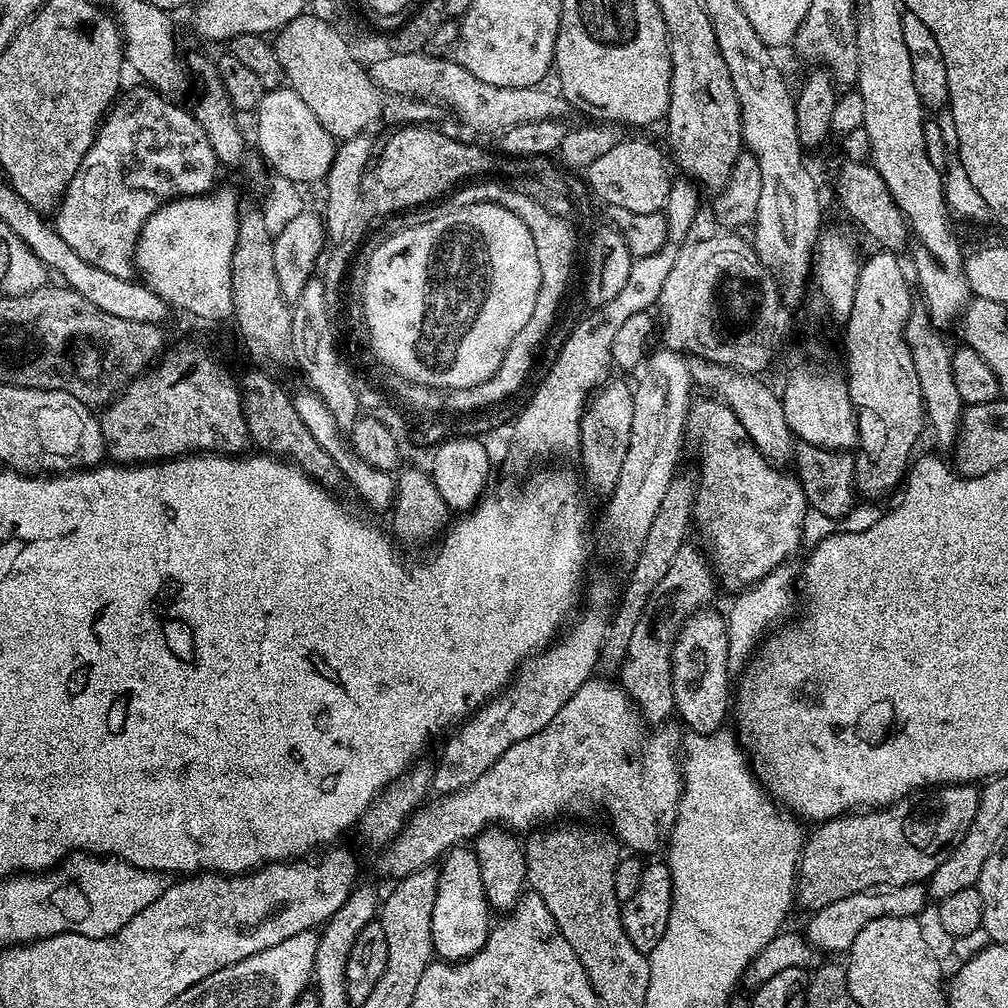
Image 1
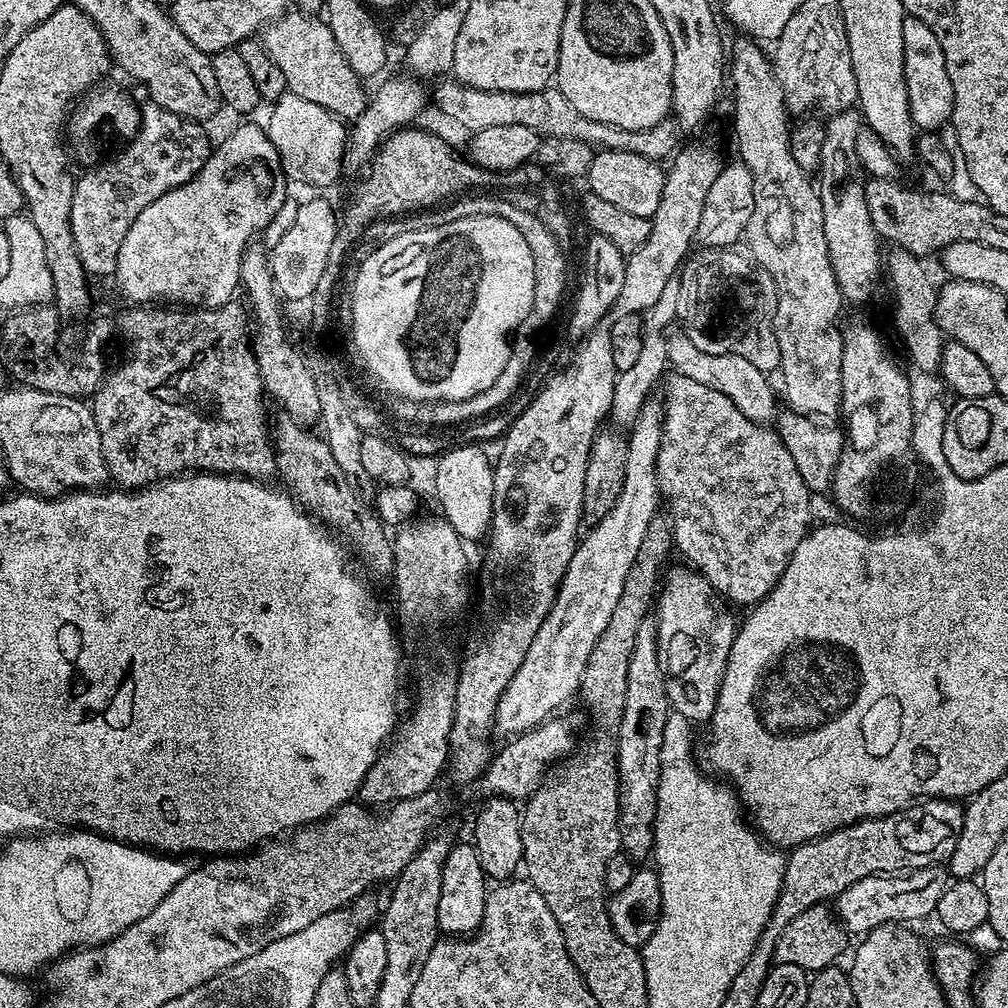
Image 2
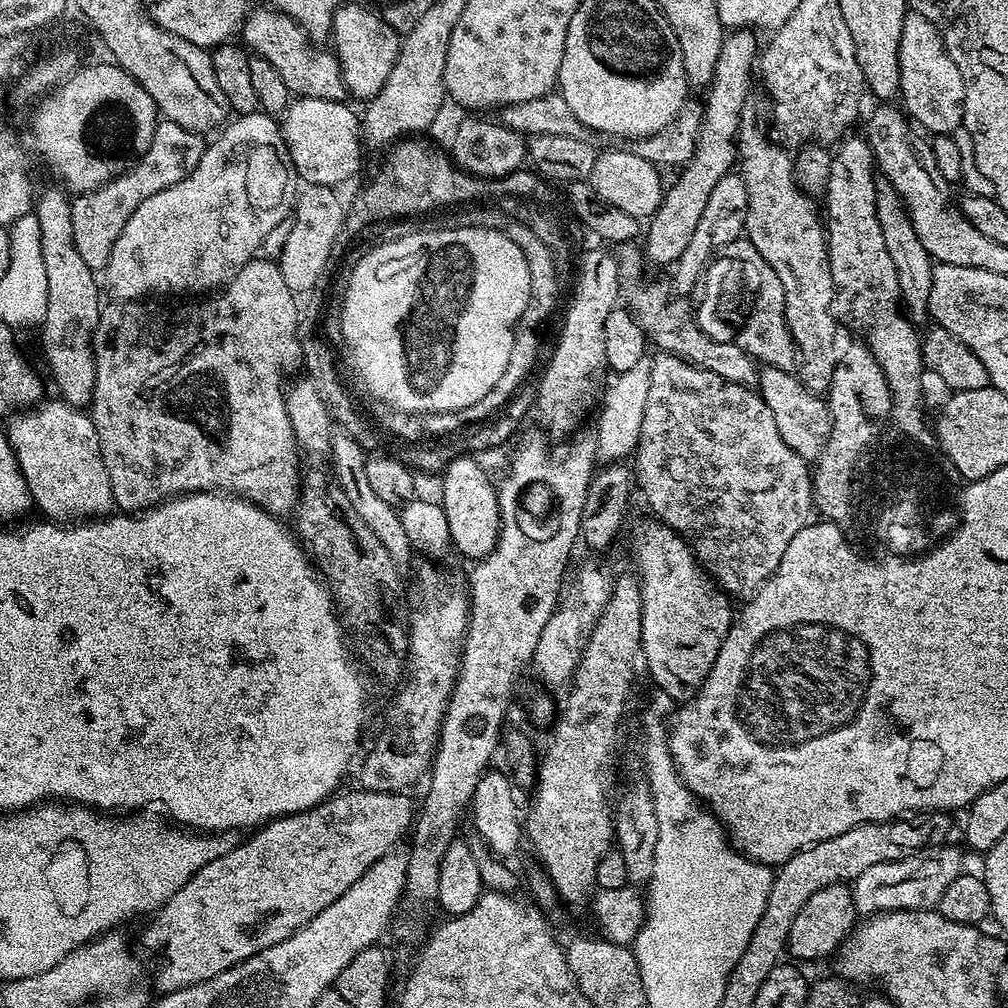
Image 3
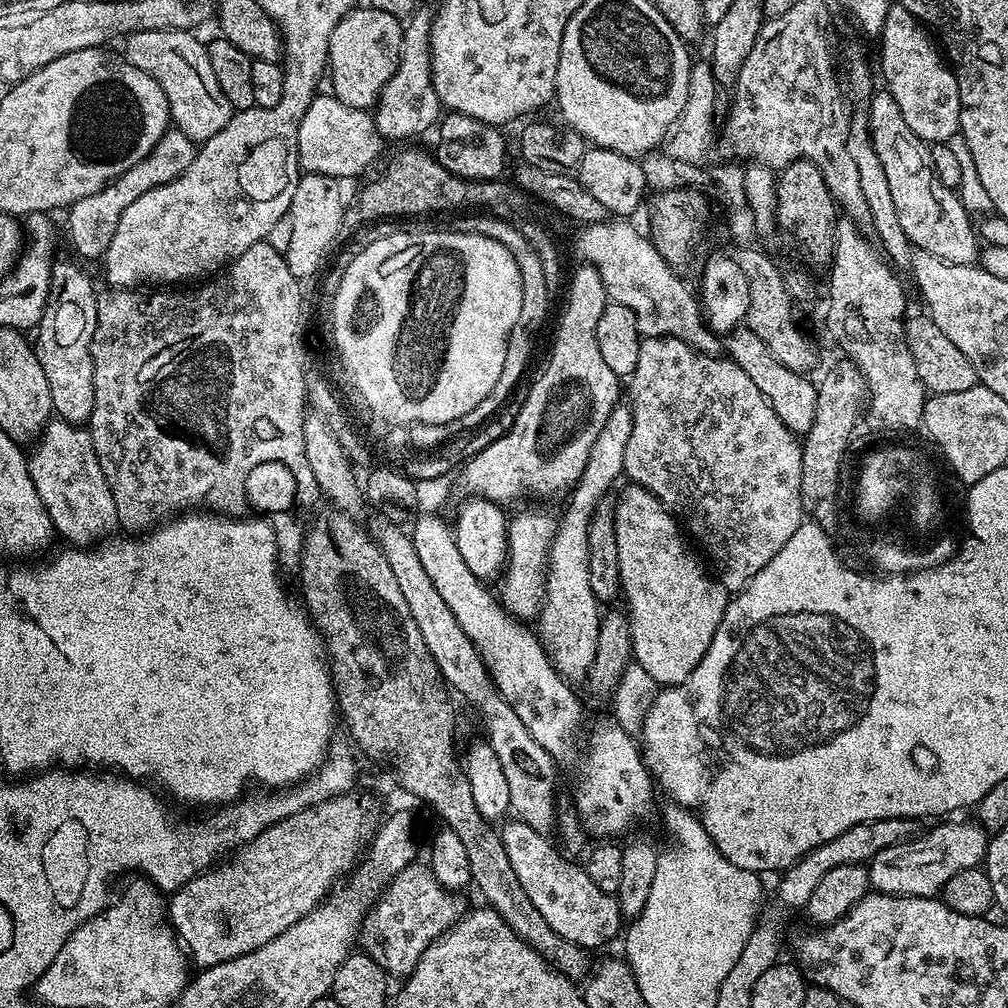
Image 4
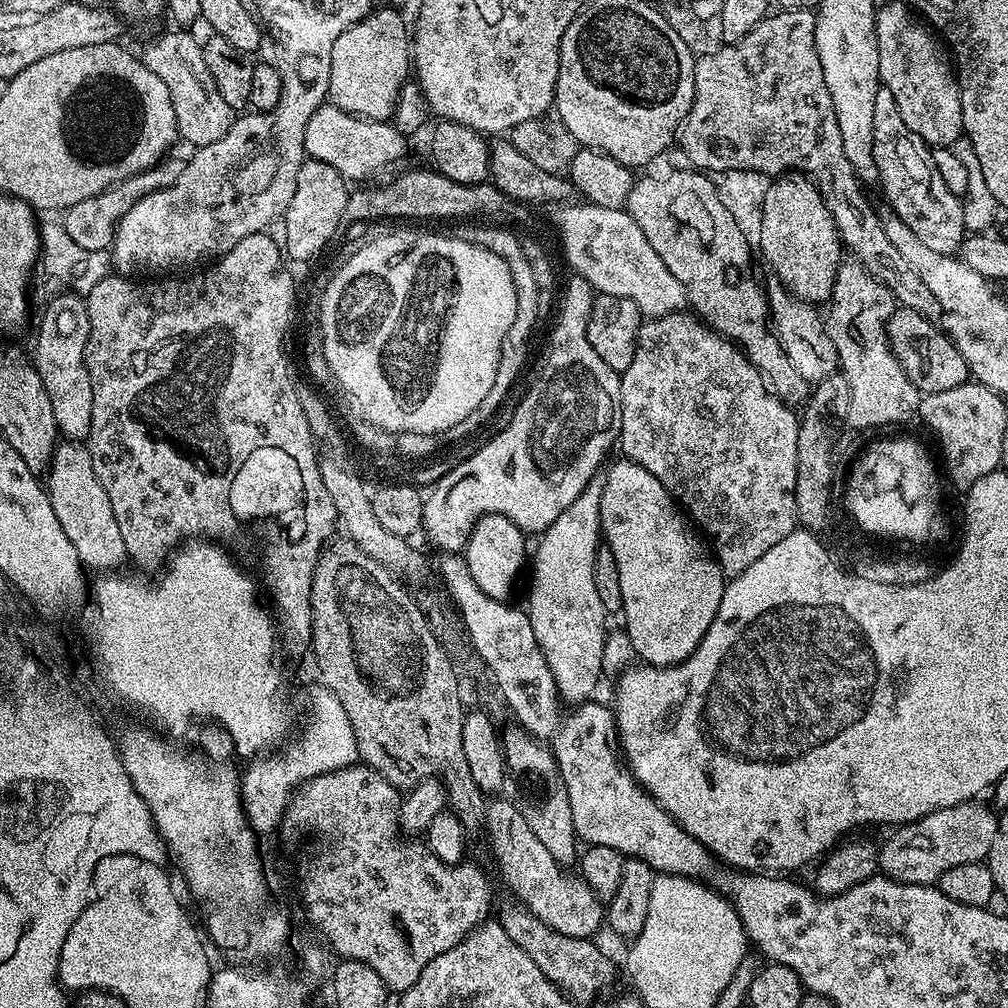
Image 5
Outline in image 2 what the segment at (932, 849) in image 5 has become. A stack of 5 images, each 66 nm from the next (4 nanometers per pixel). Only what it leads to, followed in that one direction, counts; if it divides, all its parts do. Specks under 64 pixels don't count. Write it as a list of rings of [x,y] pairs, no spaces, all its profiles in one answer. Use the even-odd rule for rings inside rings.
[[[940,866],[914,868],[903,874],[867,876],[854,882],[854,886],[842,890],[842,894],[834,901],[834,912],[840,923],[843,924],[844,931],[853,937],[860,938],[883,924],[904,924],[905,922],[912,922],[908,920],[924,920],[927,916],[931,917],[938,906],[938,898],[942,898],[949,883],[950,880],[945,869]]]

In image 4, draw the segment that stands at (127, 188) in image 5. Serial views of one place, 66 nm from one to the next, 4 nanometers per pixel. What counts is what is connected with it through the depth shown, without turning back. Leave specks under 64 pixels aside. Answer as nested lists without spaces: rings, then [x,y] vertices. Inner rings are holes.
[[[169,130],[158,142],[158,146],[154,146],[154,150],[150,150],[150,154],[142,158],[142,162],[130,166],[126,174],[111,180],[105,188],[98,190],[98,194],[90,194],[90,198],[82,198],[67,209],[68,240],[72,243],[73,250],[77,252],[75,255],[99,261],[110,246],[110,238],[114,238],[114,230],[118,230],[118,221],[127,208],[136,199],[142,198],[142,194],[158,186],[166,186],[179,178],[188,169],[190,162],[194,162],[197,151],[197,141],[191,140],[180,131]]]

